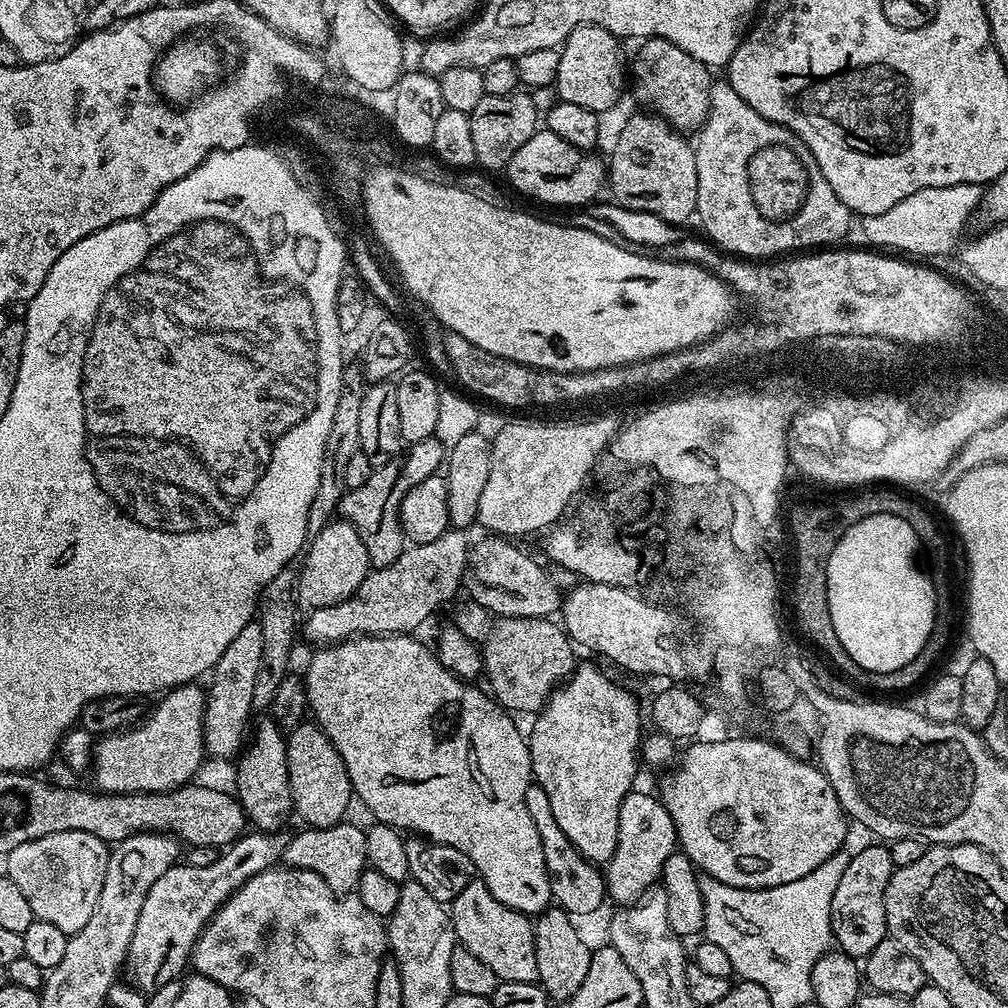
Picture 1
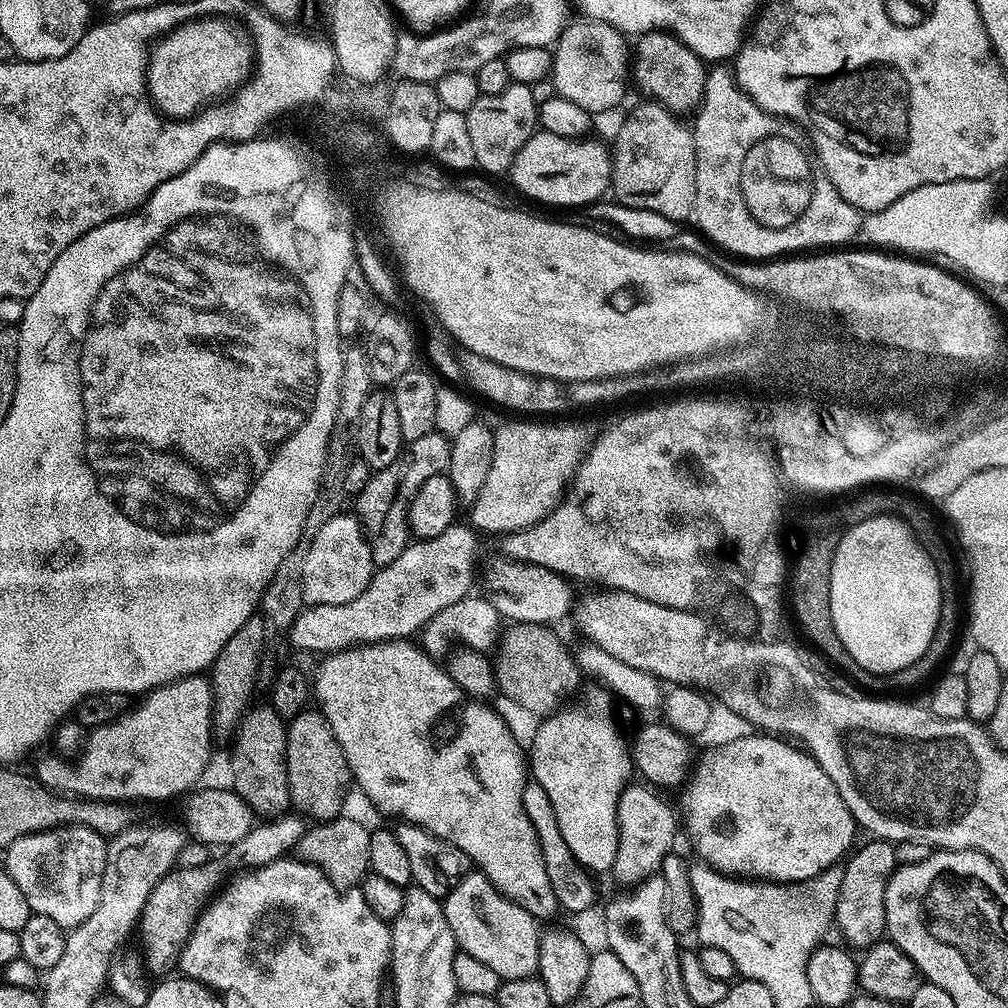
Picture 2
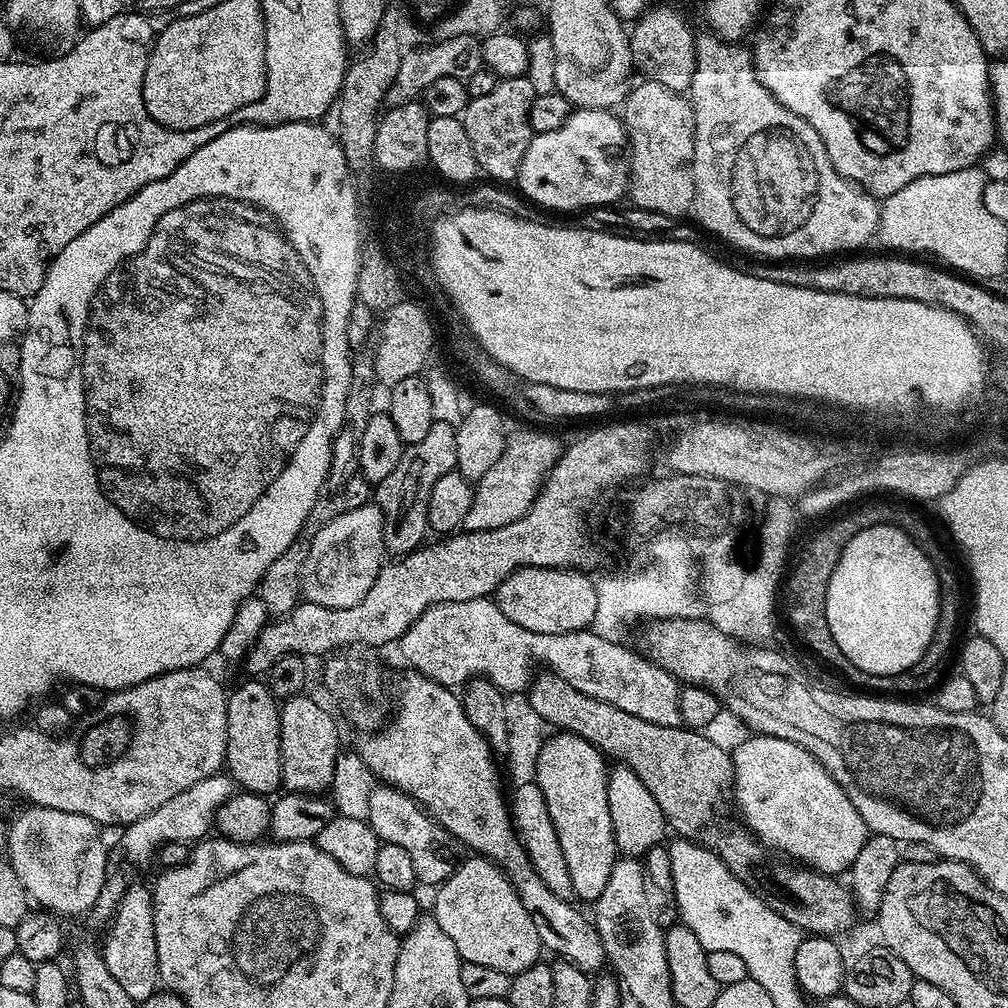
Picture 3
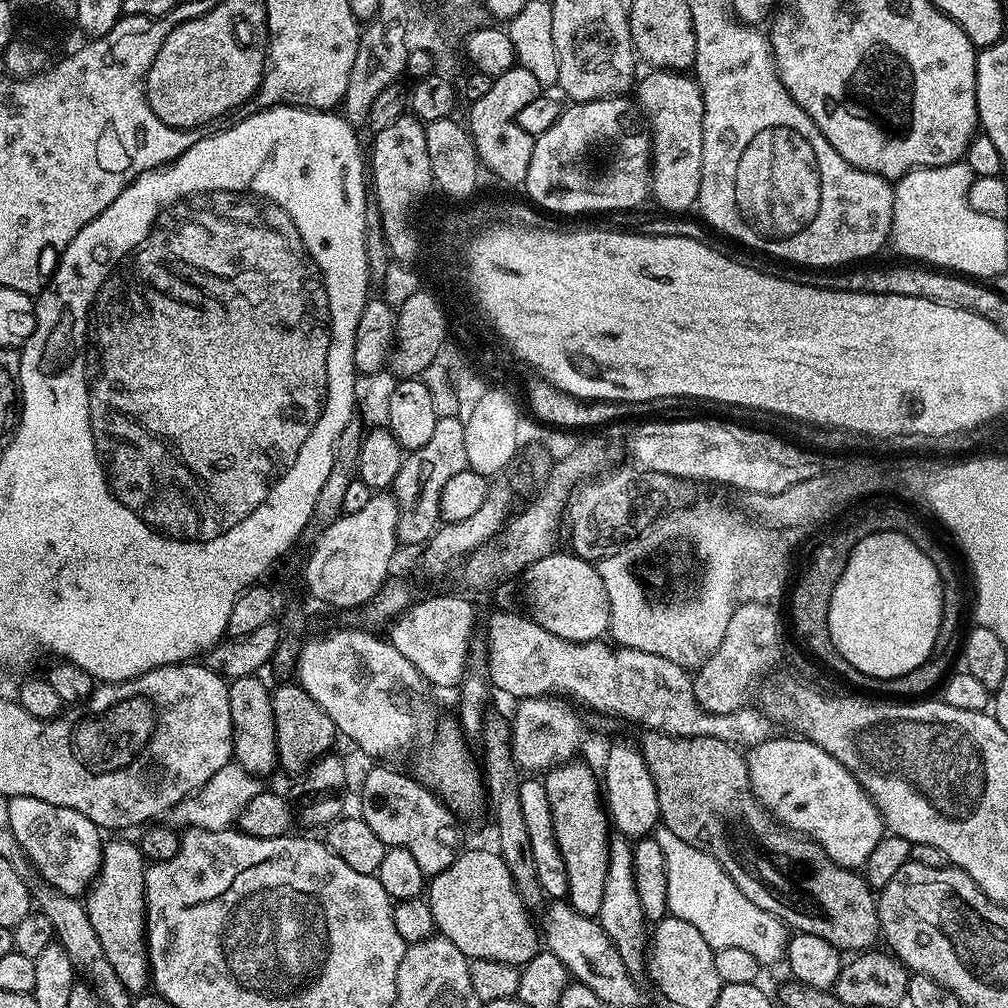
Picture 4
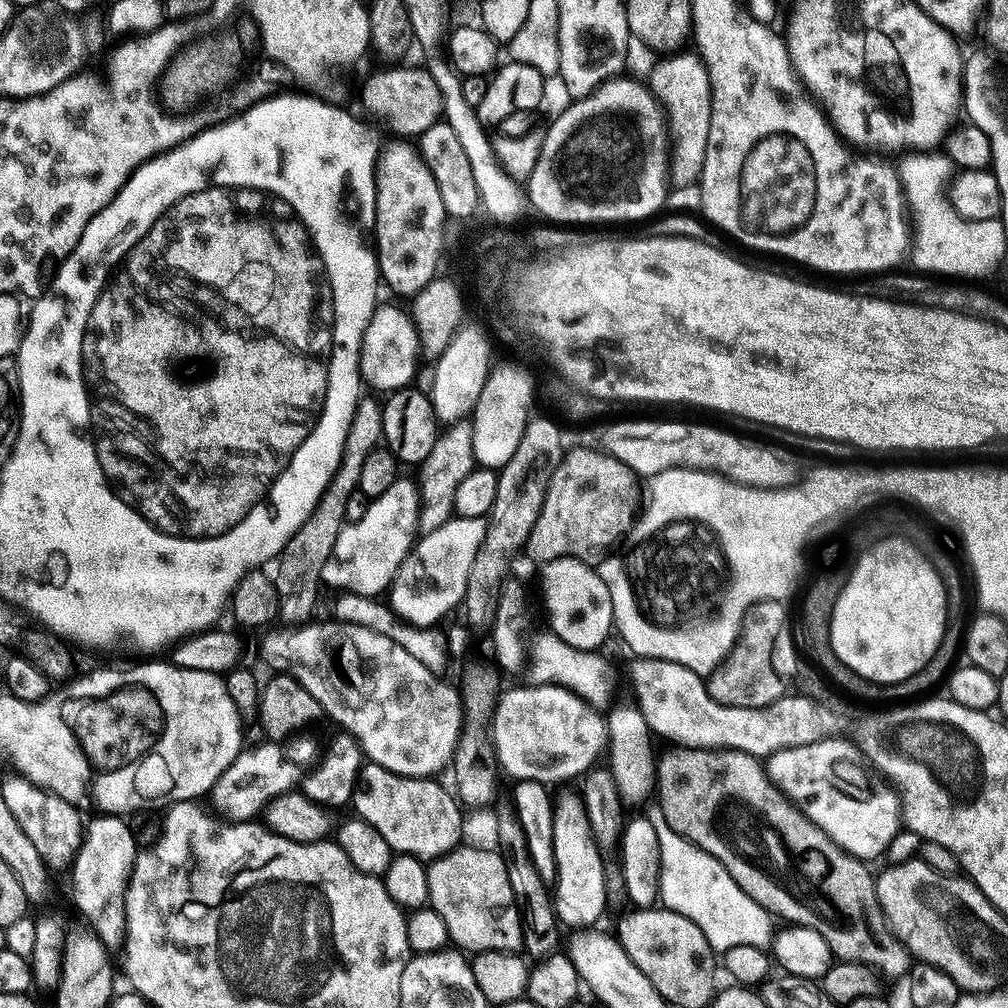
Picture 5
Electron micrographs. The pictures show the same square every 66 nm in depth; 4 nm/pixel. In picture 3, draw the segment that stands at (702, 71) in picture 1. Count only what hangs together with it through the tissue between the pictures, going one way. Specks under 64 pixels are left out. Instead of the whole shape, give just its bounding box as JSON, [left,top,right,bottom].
[630,2,696,93]

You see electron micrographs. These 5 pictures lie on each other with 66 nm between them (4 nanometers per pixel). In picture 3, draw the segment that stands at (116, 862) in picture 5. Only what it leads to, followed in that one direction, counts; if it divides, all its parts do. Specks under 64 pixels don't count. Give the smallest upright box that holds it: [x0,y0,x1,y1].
[100,881,160,1004]

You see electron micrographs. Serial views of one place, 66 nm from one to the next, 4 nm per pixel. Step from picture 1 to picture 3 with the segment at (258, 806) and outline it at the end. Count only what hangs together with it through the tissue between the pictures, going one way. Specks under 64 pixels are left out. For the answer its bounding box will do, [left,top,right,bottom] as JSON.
[226,678,282,798]

